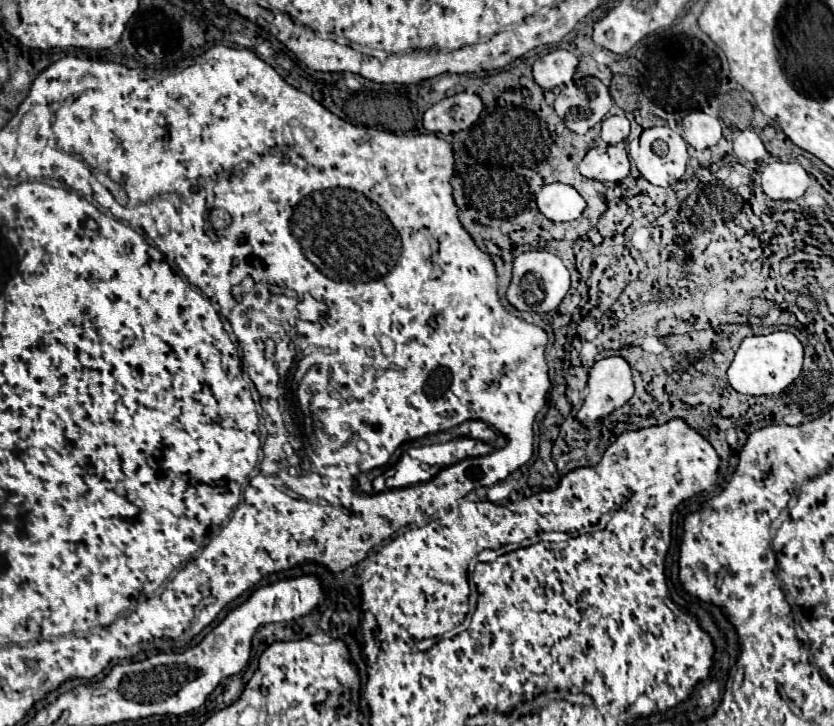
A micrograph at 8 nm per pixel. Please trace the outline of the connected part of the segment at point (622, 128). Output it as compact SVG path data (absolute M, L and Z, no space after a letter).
M607 117L603 121L603 131L601 131L601 137L605 143L609 145L615 145L615 143L621 143L625 141L629 135L629 121L627 117Z

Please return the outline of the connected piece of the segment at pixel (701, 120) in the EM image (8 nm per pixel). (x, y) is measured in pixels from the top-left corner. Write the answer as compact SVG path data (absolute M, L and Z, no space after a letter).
M693 111L683 117L683 139L697 151L713 147L721 139L723 123L703 111Z

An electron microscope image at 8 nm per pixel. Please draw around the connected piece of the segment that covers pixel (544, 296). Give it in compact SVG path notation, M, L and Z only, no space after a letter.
M529 251L521 253L513 261L513 279L507 289L507 299L515 309L549 313L557 309L567 291L569 291L569 271L557 255L549 251Z

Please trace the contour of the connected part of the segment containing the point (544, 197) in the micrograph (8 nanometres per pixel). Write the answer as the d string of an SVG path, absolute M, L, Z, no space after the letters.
M549 183L537 195L539 211L551 221L573 221L583 213L585 205L577 189L565 183Z

